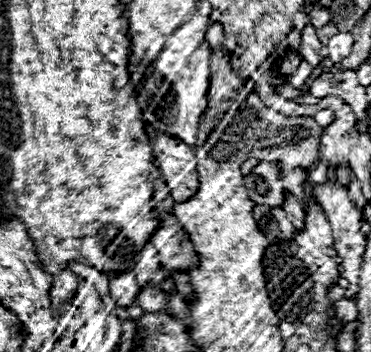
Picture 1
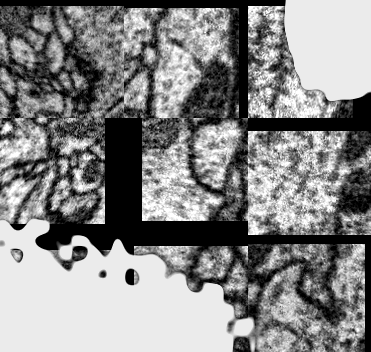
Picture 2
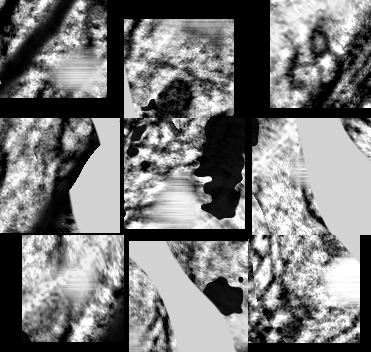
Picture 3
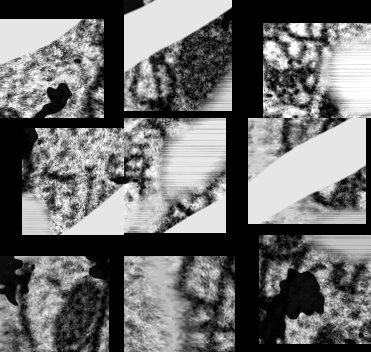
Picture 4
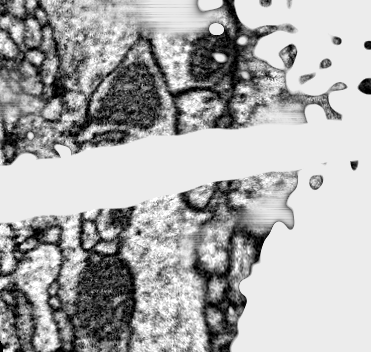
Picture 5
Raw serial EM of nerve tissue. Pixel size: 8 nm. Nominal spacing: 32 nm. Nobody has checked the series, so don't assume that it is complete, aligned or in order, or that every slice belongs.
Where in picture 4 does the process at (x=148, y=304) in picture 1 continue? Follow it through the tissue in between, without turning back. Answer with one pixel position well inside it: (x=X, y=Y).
(x=225, y=342)

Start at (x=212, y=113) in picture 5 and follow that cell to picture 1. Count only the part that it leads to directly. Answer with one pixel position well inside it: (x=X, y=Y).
(x=176, y=161)

